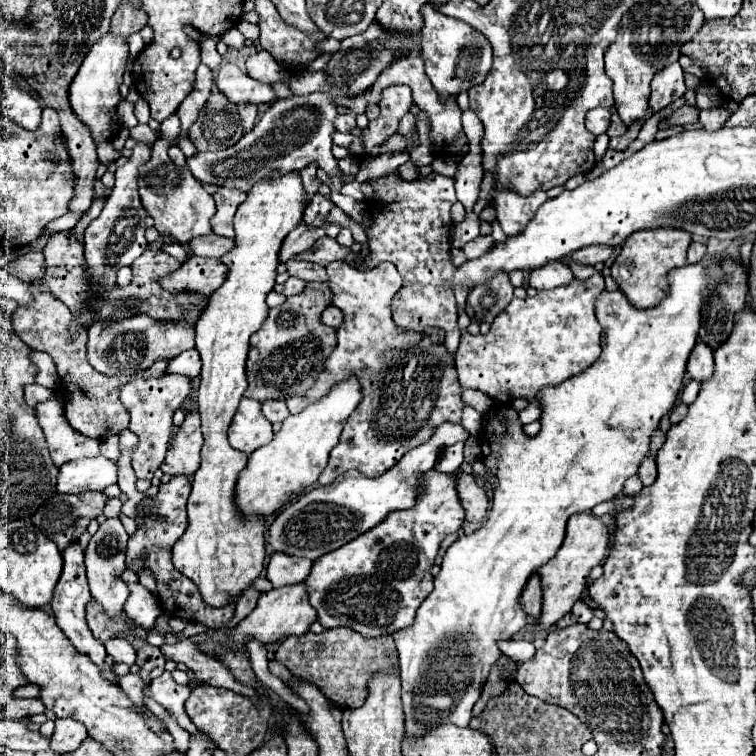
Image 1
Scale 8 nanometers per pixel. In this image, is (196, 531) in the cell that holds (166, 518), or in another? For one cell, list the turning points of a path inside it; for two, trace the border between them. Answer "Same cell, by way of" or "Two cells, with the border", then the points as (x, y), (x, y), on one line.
Two cells, with the border (191, 477), (192, 490), (188, 497), (186, 509), (188, 527), (186, 527), (182, 537), (174, 543), (172, 557), (174, 567), (198, 586)

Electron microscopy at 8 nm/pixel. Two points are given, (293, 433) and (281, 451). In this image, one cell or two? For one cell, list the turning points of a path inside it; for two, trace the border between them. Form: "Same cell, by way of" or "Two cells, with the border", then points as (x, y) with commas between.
Same cell, by way of (286, 442)

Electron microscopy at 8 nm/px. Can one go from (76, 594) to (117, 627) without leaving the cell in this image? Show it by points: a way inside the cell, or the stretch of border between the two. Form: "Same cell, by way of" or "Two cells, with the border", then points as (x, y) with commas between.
Two cells, with the border (93, 598), (90, 602), (87, 602), (85, 618), (94, 639), (104, 644)

